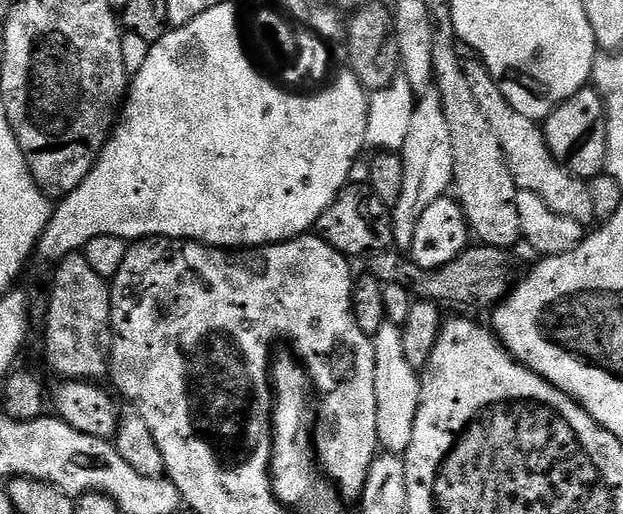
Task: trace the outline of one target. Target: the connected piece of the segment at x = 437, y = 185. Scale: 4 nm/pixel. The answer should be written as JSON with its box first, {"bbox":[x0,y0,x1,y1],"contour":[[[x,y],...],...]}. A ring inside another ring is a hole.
{"bbox":[392,90,454,250],"contour":[[[429,90],[419,97],[402,155],[406,182],[402,186],[402,198],[392,208],[392,238],[397,249],[408,250],[414,242],[418,222],[422,222],[422,214],[426,214],[426,209],[434,206],[434,202],[442,199],[453,187],[454,142],[450,140],[450,125],[446,122],[439,91]]]}

